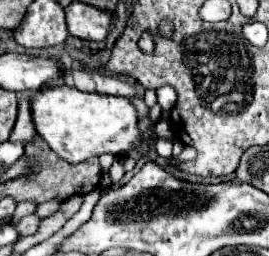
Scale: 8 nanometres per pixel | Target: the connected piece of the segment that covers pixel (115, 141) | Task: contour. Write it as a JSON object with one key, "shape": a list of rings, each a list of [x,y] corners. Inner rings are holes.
{"shape":[[[57,85],[39,89],[31,97],[31,113],[37,133],[65,161],[81,163],[93,155],[125,155],[141,143],[137,129],[137,111],[125,97],[103,93],[83,93],[75,87]]]}

